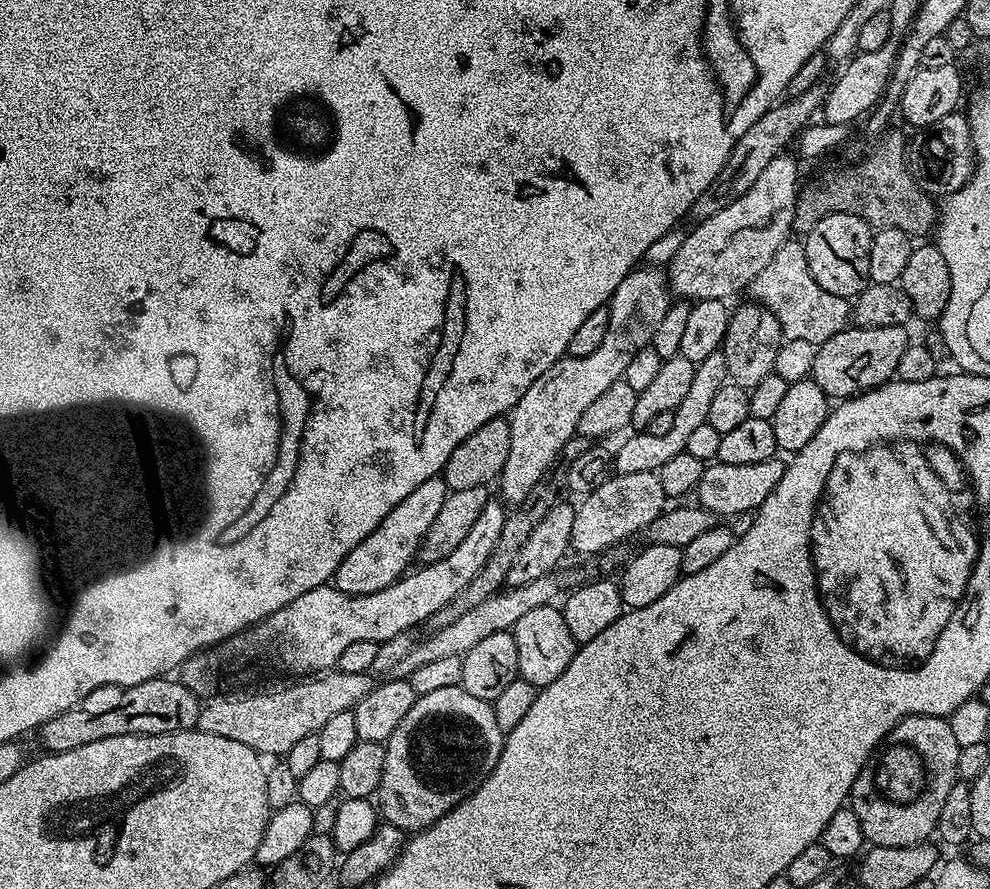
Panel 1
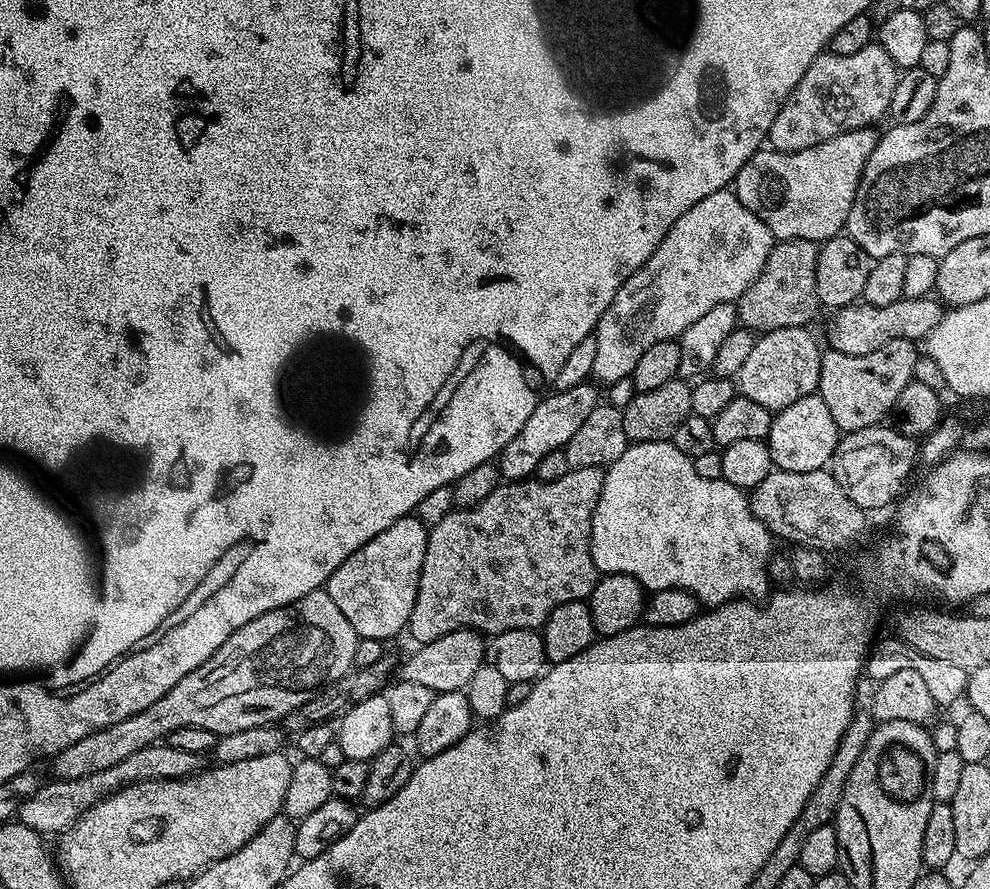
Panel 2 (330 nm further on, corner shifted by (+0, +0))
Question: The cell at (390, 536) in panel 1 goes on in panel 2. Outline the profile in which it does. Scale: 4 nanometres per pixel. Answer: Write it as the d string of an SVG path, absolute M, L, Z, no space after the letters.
M415 514L398 518L398 522L386 526L382 534L366 542L359 552L350 554L350 558L330 574L326 590L359 639L388 642L391 636L407 629L429 531L429 525L423 524Z

